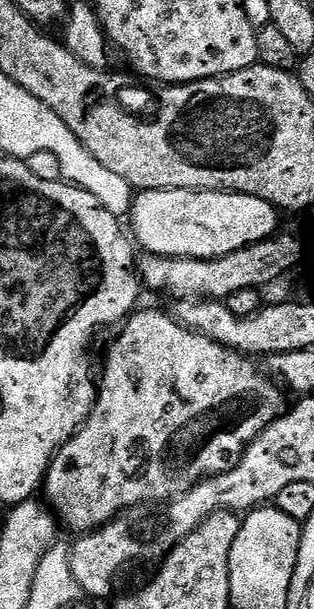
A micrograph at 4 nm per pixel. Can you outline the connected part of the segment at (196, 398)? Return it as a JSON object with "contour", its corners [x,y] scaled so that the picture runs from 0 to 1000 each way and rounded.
{"contour":[[[449,506],[395,524],[382,542],[385,550],[363,558],[360,570],[347,575],[347,589],[338,591],[334,609],[322,614],[322,634],[315,627],[315,645],[306,649],[296,675],[271,688],[268,700],[169,747],[169,760],[159,762],[137,793],[137,811],[156,816],[153,829],[175,839],[191,862],[204,869],[210,864],[213,869],[236,870],[236,878],[245,880],[322,869],[363,851],[395,844],[401,837],[433,837],[439,831],[535,826],[548,819],[576,818],[596,808],[608,808],[653,787],[720,778],[726,772],[761,762],[761,755],[780,745],[780,737],[914,672],[904,654],[911,649],[898,635],[834,603],[831,609],[806,596],[815,593],[796,591],[783,583],[761,581],[748,575],[726,575],[694,562],[675,562],[643,548],[589,540],[561,521],[538,517],[535,522],[513,509]]]}

